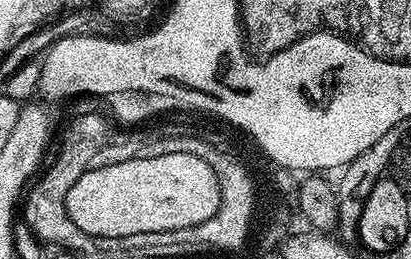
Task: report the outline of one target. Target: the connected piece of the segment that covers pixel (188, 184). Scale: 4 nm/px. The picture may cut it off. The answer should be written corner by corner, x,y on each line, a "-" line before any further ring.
160,151
154,157
138,155
111,167
89,168
67,191
67,215
79,231
88,237
120,237
126,239
140,232
172,231
204,223
219,211
221,184
217,173
199,155

